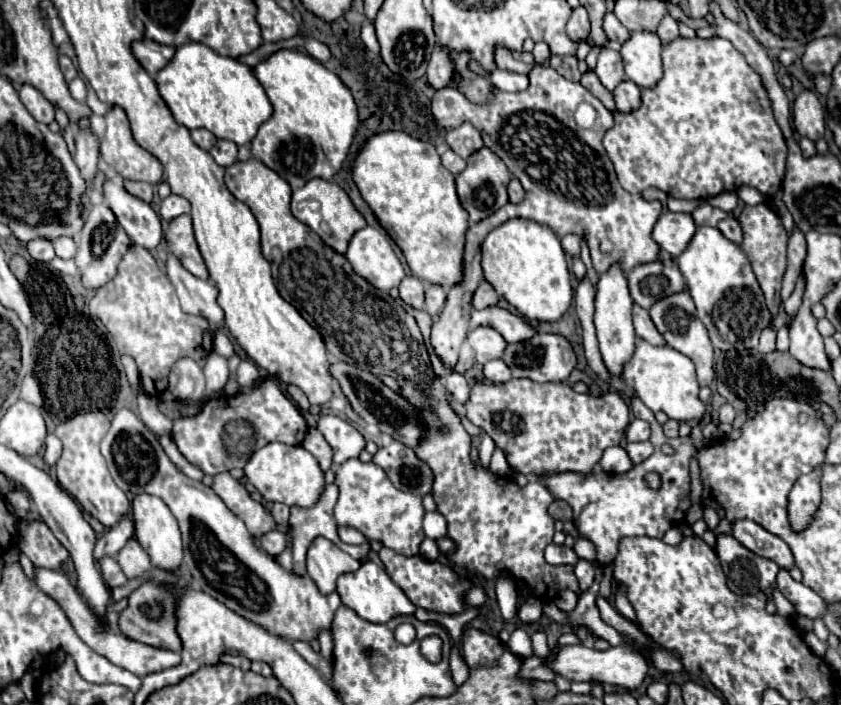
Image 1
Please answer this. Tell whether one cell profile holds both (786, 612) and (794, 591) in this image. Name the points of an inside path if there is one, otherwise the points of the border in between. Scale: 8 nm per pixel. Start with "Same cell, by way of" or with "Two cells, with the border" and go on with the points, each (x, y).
Two cells, with the border (776, 583), (783, 596), (794, 606), (795, 614)

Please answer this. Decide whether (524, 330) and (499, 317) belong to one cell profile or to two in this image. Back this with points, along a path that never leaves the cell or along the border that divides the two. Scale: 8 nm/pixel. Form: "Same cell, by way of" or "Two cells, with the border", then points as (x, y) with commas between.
Same cell, by way of (516, 322)

